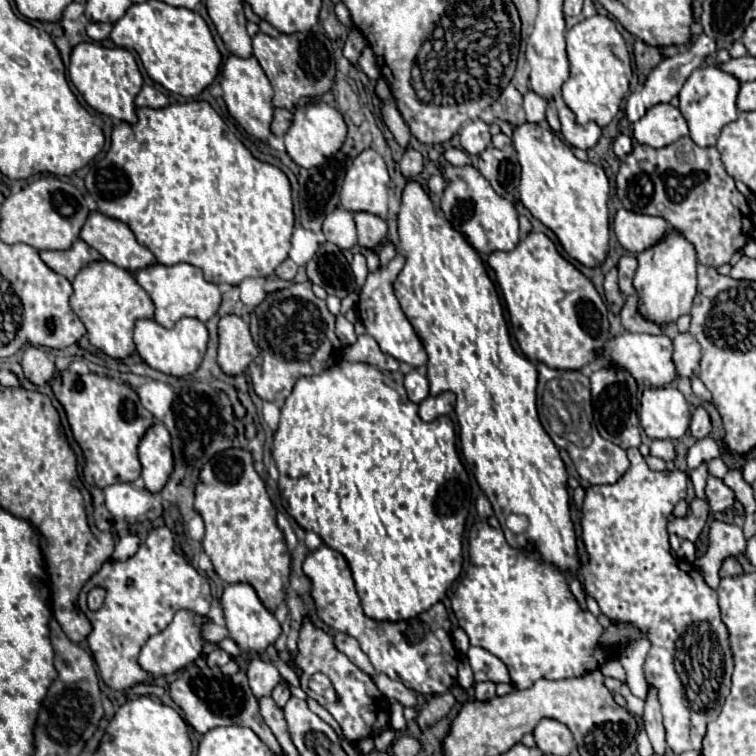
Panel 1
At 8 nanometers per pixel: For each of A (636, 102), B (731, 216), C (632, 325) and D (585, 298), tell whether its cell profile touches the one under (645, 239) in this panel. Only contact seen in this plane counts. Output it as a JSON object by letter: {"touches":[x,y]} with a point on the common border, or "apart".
{"A":"apart","B":{"touches":[647,214]},"C":"apart","D":"apart"}

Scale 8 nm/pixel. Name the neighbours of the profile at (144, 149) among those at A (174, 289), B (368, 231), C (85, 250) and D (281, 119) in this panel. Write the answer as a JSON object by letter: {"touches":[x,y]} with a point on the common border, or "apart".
{"A":{"touches":[189,264]},"B":"apart","C":"apart","D":"apart"}

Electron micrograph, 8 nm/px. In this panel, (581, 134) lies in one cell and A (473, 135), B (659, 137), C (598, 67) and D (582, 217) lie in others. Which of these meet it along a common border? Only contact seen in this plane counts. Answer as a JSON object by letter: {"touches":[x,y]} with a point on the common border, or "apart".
{"A":"apart","B":"apart","C":{"touches":[575,119]},"D":{"touches":[564,140]}}

